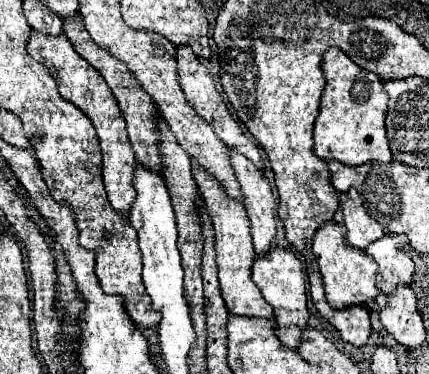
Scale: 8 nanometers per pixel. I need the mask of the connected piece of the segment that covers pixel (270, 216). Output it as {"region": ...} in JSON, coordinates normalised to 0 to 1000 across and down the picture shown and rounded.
{"region":[[[541,412],[541,444],[550,460],[550,476],[559,487],[559,503],[573,529],[573,567],[587,599],[587,636],[597,679],[625,679],[629,663],[639,663],[639,631],[643,631],[643,535],[634,524],[629,492],[620,471],[578,433],[564,412]]]}

